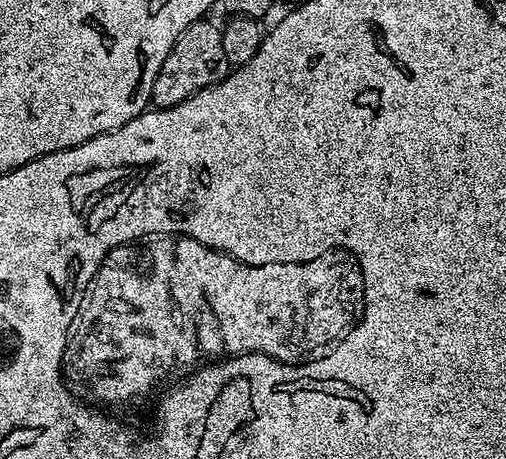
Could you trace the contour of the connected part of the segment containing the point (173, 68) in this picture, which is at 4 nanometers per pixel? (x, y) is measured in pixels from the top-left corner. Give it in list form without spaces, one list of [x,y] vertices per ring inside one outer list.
[[[205,18],[186,26],[170,54],[166,54],[166,62],[162,62],[162,70],[158,70],[158,78],[152,87],[151,103],[155,107],[178,106],[178,102],[186,102],[186,98],[198,94],[198,90],[206,90],[228,76],[230,65],[222,47],[222,34],[210,21]]]

